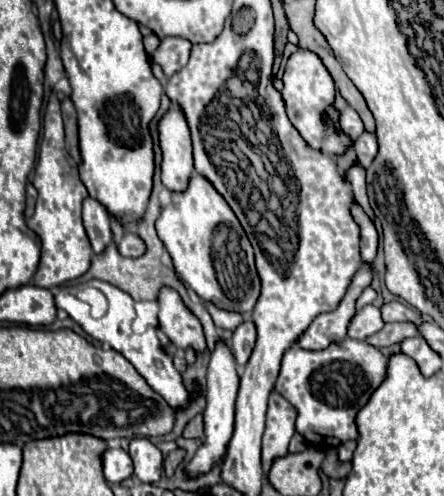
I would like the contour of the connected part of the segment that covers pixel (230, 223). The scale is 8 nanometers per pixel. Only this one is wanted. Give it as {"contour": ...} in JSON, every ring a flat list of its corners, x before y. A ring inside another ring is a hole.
{"contour":[[193,172,193,176,189,178,189,186,183,192,171,192,173,196,173,208,163,208,159,218,157,218,157,234,161,238,161,242,165,244,175,272,177,276,191,286,191,290,201,298,201,300,209,300,213,302,217,308,223,310,233,310,233,312,241,312,247,314,253,310,257,298,259,298,259,278,255,272,255,264,253,264,253,248,249,238,245,236,237,216,233,214,233,210,229,208,229,204,225,202,225,198,213,188,213,184,209,184,209,180,205,180,205,176],[211,248,217,248,217,268,213,266,213,254]]}

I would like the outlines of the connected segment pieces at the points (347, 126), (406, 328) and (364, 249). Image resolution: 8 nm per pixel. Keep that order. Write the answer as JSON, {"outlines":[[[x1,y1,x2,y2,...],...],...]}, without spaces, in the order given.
{"outlines":[[[347,106,347,108,341,112,341,128,343,128,343,132,345,132,353,142,363,134,363,122,361,122,359,114,357,114,351,106]],[[395,322,395,324,385,324,381,328,381,332,373,334,367,338,369,344,373,344,375,348,381,348,381,346,393,346,409,336,417,336,419,330,413,322]],[[357,202,351,204,351,216,353,216,353,220,357,220,357,224,361,228,361,258,363,258,363,262,373,262,373,258,377,254,377,230,375,230,371,218,365,214,365,210]]]}

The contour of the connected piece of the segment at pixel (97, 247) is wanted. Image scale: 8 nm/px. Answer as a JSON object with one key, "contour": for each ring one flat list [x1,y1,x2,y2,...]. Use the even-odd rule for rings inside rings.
{"contour":[[91,196,83,200,83,224,93,250,97,254,103,252,113,236,109,226,109,212,105,212,105,208,101,208,101,204,97,204,97,200,93,200]]}

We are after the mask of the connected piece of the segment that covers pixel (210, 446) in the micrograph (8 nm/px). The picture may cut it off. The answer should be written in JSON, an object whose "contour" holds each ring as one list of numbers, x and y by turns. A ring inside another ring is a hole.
{"contour":[[223,340,215,342,215,350,211,352,211,360,209,360,209,370,207,370,207,406,203,412,203,420,205,420,205,442,203,446,197,450,197,454,193,456,193,460,187,464,187,472,191,476,199,476,203,472,207,472,213,464,223,460,227,442,231,440,233,434,233,412,235,412,235,398,237,398,237,390,239,390,239,374,237,374,237,364,235,364,235,356,229,350,229,346]]}

